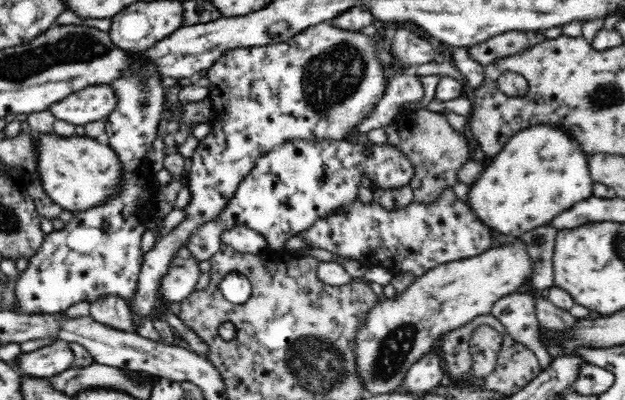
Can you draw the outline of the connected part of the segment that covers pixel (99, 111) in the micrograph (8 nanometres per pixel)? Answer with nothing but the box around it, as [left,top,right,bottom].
[49,85,118,125]

